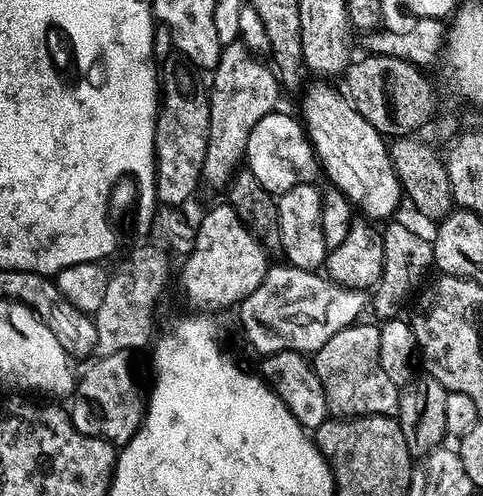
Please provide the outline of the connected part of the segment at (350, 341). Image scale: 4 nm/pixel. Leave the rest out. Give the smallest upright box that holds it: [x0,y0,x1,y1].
[314,324,401,418]

